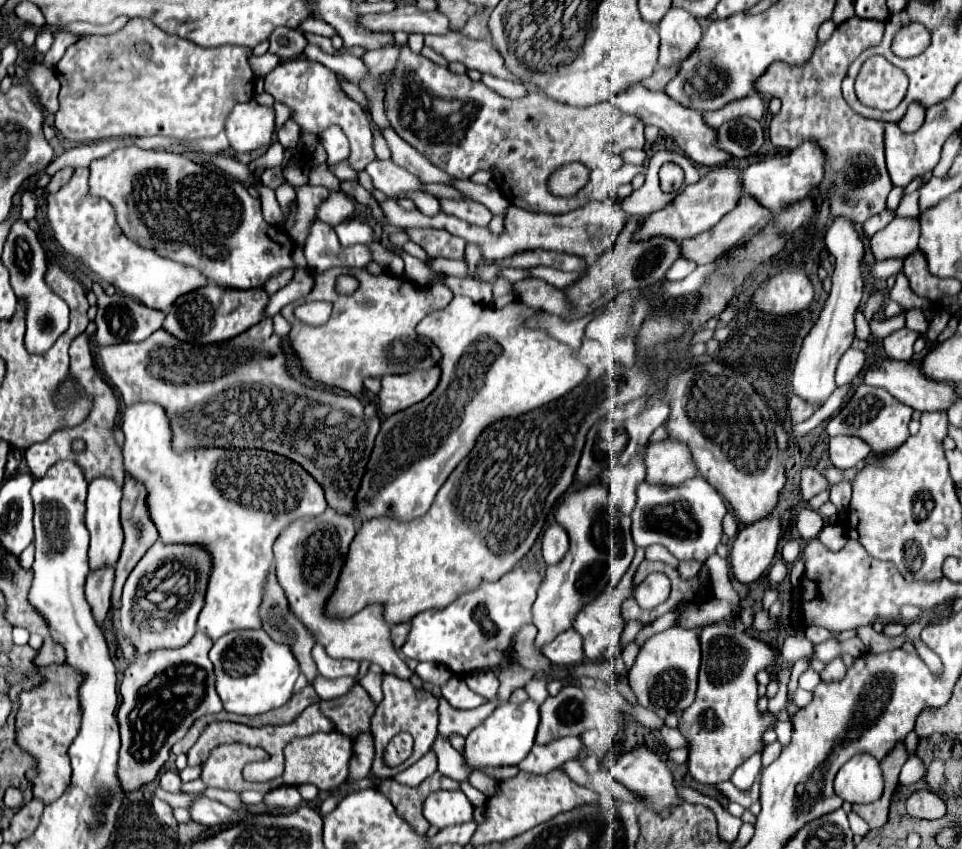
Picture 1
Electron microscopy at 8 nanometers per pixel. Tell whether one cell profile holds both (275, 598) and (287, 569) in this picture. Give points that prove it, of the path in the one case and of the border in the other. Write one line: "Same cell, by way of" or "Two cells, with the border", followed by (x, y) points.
Two cells, with the border (273, 573), (276, 574), (279, 585), (281, 585), (285, 592), (293, 615), (296, 615), (297, 619), (310, 631), (316, 644)

